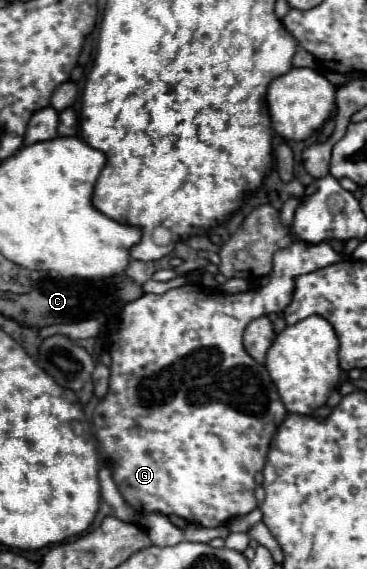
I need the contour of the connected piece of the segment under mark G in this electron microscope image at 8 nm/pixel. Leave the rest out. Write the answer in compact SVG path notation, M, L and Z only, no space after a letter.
M296 240L290 246L286 246L286 248L282 248L280 252L274 254L272 278L262 288L248 290L248 292L242 292L242 294L228 294L228 292L222 292L222 290L202 288L200 284L184 284L184 286L172 288L164 294L142 294L140 298L132 300L130 304L124 304L118 320L108 320L108 322L102 324L100 336L106 336L106 340L108 340L108 352L110 352L110 358L112 358L112 366L110 366L112 374L110 374L108 394L94 410L94 430L96 430L100 456L102 456L102 460L110 462L112 478L114 478L120 494L124 496L124 500L132 508L136 508L142 514L148 514L148 512L176 514L176 516L180 516L180 518L184 518L192 524L198 524L198 526L204 526L204 528L218 528L218 526L228 524L234 518L242 518L242 516L250 514L258 506L256 498L254 498L254 486L256 486L254 474L264 466L270 438L274 436L282 418L286 418L286 408L284 408L278 392L272 392L272 380L268 376L268 370L246 354L246 350L242 346L242 334L252 320L266 316L266 314L272 314L272 312L282 312L290 304L292 290L294 290L294 276L314 272L318 268L330 266L330 264L340 262L340 260L342 260L342 254L334 252L328 242L306 244L306 242Z

